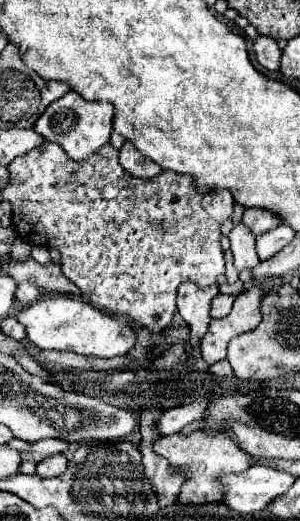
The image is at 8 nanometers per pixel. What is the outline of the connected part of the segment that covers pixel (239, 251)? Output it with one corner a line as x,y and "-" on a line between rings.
236,222
232,232
228,234
230,238
230,244
232,244
232,254
234,254
234,266
236,270
244,270
244,268
254,268
260,258
254,250
254,244
256,244
256,236
246,230
246,226
242,222

